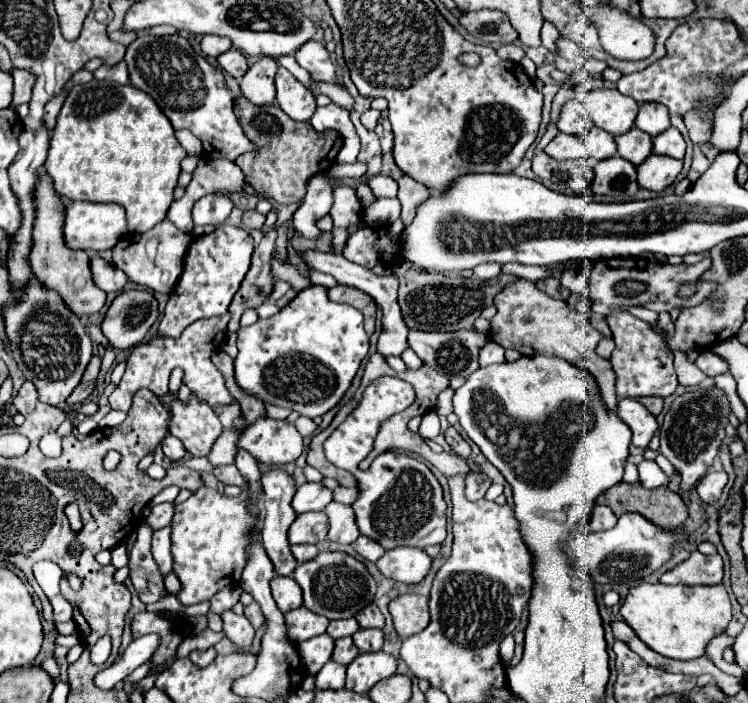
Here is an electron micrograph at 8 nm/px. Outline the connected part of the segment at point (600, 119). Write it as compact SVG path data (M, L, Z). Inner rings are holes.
M618 89L588 91L582 99L582 105L592 117L592 123L614 137L632 129L638 113L638 103L632 97L622 95Z

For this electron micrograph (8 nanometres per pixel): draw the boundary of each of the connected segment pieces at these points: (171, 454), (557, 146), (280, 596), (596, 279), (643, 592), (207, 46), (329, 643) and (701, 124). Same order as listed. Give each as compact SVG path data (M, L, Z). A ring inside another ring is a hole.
M168 435L168 437L160 443L160 447L162 447L164 455L166 455L170 461L180 461L180 459L186 455L186 449L184 449L184 445L180 445L180 439L176 439L176 437L172 437L172 435Z
M558 133L544 149L552 159L558 161L566 161L566 159L580 159L586 157L586 149L584 149L584 141L576 135L562 135Z
M276 575L270 585L272 585L274 601L282 613L288 613L302 605L302 589L292 577Z
M704 257L696 265L670 265L670 263L652 263L646 259L612 259L612 261L596 261L592 263L588 271L588 285L590 285L590 301L592 311L600 313L602 317L608 317L608 313L626 311L628 307L646 307L656 313L660 311L672 311L676 307L696 307L702 299L708 299L708 295L716 289L714 281L700 281L700 275L710 269L710 257ZM682 283L698 283L698 293L690 299L680 299L676 295L678 287Z
M640 583L638 587L630 589L628 597L622 603L620 615L624 621L634 629L634 633L656 653L670 657L670 659L698 659L706 655L706 645L712 637L726 631L726 625L732 619L732 605L724 585L686 586L662 585L662 583Z
M204 35L202 39L202 51L210 57L218 57L224 51L232 49L232 41L228 41L226 37L218 37L218 35Z
M326 633L322 635L316 635L308 641L302 641L298 643L298 653L300 653L300 661L304 665L304 669L310 673L310 675L316 675L320 671L320 667L330 661L330 655L334 651L334 639L328 637Z
M688 113L688 115L684 117L684 123L686 123L688 131L690 131L692 143L702 145L702 143L708 143L708 141L710 141L712 127L710 127L706 121L700 121L700 117L696 117L696 113Z

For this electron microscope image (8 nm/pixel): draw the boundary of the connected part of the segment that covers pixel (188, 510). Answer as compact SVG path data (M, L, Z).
M200 487L184 503L176 505L172 519L172 553L174 573L182 585L176 599L184 607L210 601L226 585L240 583L240 575L246 565L244 547L248 545L248 529L252 529L252 521L256 521L246 505L246 493L230 499L208 487Z

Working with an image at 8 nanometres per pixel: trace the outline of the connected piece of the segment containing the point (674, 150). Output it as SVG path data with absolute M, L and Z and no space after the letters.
M668 127L664 133L654 137L652 143L654 143L652 151L656 155L668 155L674 159L684 159L686 143L684 143L684 137L680 135L680 131L676 127Z

